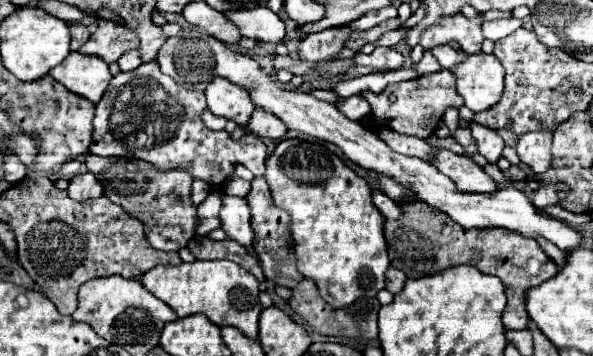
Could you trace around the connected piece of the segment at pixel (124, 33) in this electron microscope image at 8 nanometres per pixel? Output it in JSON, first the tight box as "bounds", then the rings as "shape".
{"bounds":[79,20,139,64],"shape":[[[97,20],[97,32],[79,48],[81,54],[97,54],[107,64],[117,62],[127,50],[137,48],[139,38],[135,30],[123,28],[123,24],[115,24],[113,20]]]}

